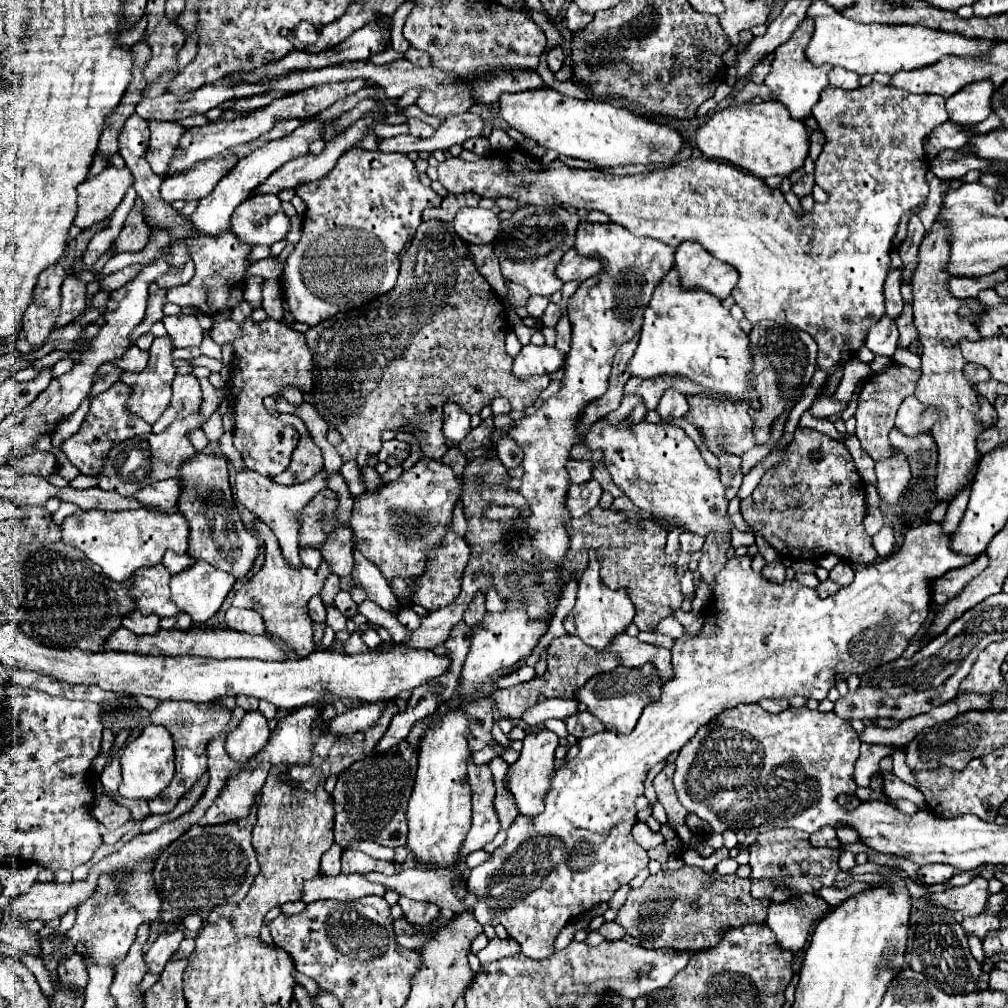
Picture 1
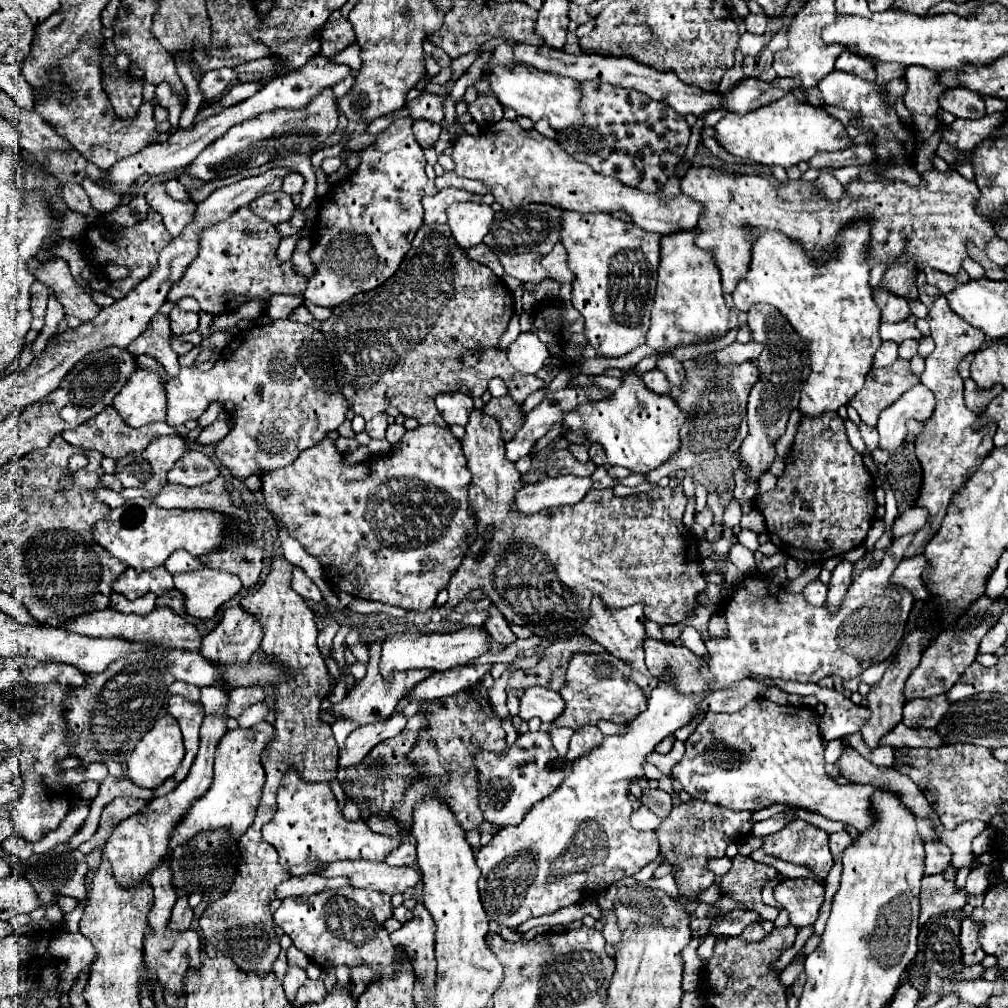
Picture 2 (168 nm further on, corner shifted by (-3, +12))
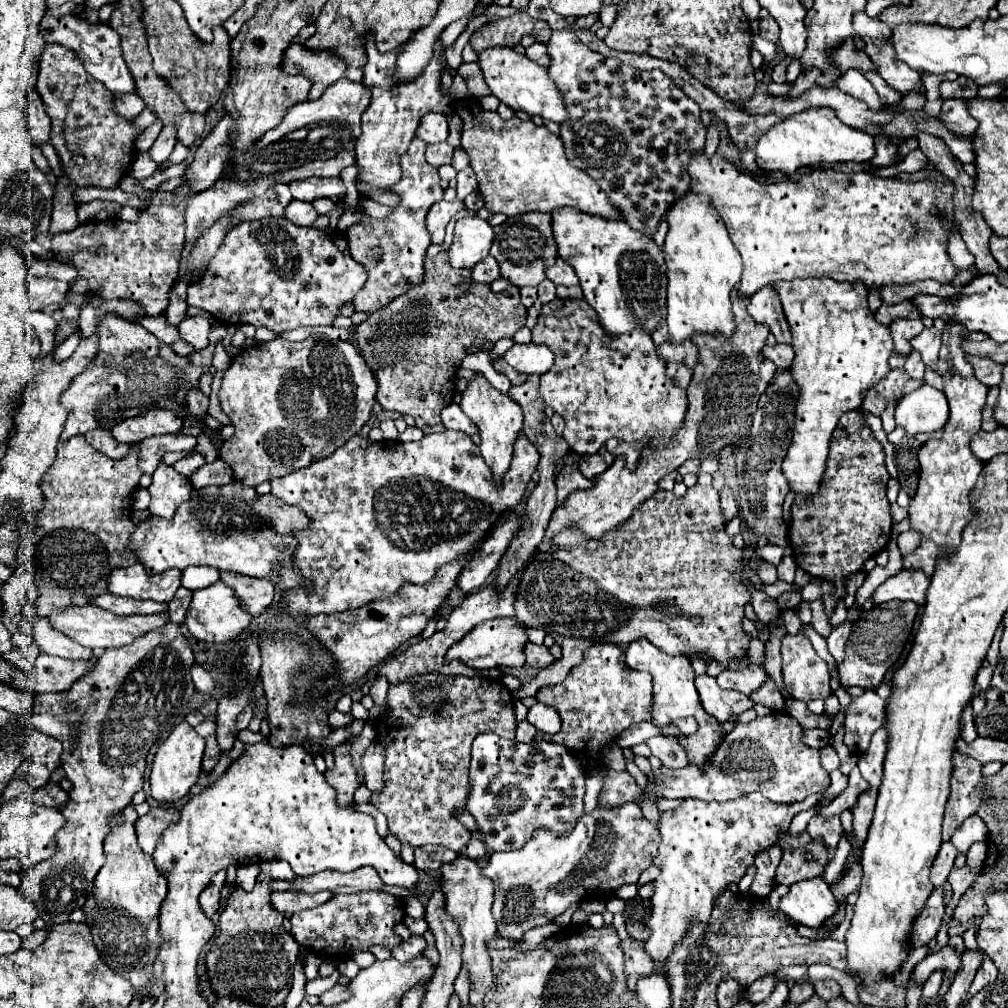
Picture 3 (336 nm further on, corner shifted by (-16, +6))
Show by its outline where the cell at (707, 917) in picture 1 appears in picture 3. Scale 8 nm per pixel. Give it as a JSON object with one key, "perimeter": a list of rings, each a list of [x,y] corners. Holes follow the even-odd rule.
{"perimeter":[[[636,896],[636,904],[634,904],[634,898],[626,902],[626,910],[622,912],[622,916],[626,918],[628,936],[638,938],[638,940],[646,940],[646,936],[648,936],[646,922],[650,916],[650,902]],[[642,906],[644,906],[644,910],[642,910]]]}

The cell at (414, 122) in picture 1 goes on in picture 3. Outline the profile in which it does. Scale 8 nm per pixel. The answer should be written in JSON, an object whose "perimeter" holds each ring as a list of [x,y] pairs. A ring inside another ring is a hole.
{"perimeter":[[[442,142],[442,144],[430,144],[426,148],[426,162],[432,164],[434,168],[440,168],[440,166],[452,162],[452,152],[454,150],[446,142]]]}

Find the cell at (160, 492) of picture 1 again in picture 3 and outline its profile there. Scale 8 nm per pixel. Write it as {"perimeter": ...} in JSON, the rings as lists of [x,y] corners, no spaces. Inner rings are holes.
{"perimeter":[[[216,458],[212,464],[200,466],[196,474],[190,478],[196,490],[202,490],[206,486],[224,486],[224,484],[230,484],[232,480],[234,480],[232,468],[222,458]]]}

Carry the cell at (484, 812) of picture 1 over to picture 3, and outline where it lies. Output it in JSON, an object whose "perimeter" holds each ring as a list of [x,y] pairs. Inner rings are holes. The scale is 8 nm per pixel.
{"perimeter":[[[420,674],[420,678],[412,678],[412,682],[390,684],[386,700],[386,712],[374,720],[376,740],[384,746],[386,754],[382,776],[384,788],[380,792],[372,792],[368,802],[388,818],[390,834],[402,844],[410,844],[414,848],[438,844],[460,852],[470,840],[470,832],[452,816],[452,810],[466,806],[472,740],[484,732],[494,732],[502,738],[514,740],[514,698],[500,680],[488,680],[482,676],[448,678],[442,674]]]}

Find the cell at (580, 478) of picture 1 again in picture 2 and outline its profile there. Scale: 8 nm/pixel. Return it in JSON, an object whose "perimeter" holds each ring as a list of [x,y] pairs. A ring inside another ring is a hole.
{"perimeter":[[[553,450],[547,460],[547,476],[563,476],[563,474],[573,474],[573,476],[591,476],[595,472],[595,464],[589,460],[587,464],[575,460],[569,450]]]}

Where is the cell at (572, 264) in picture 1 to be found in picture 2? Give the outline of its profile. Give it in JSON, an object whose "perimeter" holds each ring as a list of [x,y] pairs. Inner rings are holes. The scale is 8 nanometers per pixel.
{"perimeter":[[[557,242],[557,244],[553,246],[553,250],[541,260],[541,264],[549,270],[549,274],[551,274],[553,280],[573,282],[573,274],[571,274],[569,264],[567,264],[567,250],[563,248],[561,242]]]}

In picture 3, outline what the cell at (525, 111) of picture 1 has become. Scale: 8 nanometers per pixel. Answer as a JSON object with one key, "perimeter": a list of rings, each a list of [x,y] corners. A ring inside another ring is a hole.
{"perimeter":[[[492,46],[478,54],[478,66],[482,68],[482,74],[484,74],[484,80],[490,88],[490,92],[502,104],[510,106],[512,110],[522,110],[530,116],[540,116],[544,120],[552,120],[558,124],[568,118],[568,112],[564,110],[562,96],[560,96],[556,84],[548,78],[546,68],[528,60],[524,54],[514,52],[512,48]]]}

